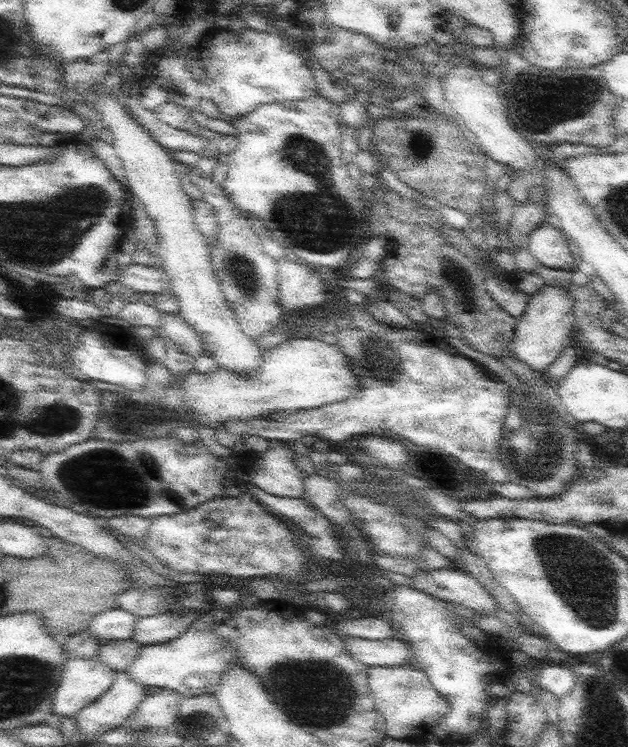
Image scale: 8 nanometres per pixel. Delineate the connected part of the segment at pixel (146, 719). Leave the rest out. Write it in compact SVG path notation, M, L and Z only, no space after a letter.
M171 689L150 694L132 714L132 728L152 728L153 731L165 731L176 722L181 706L182 694Z

